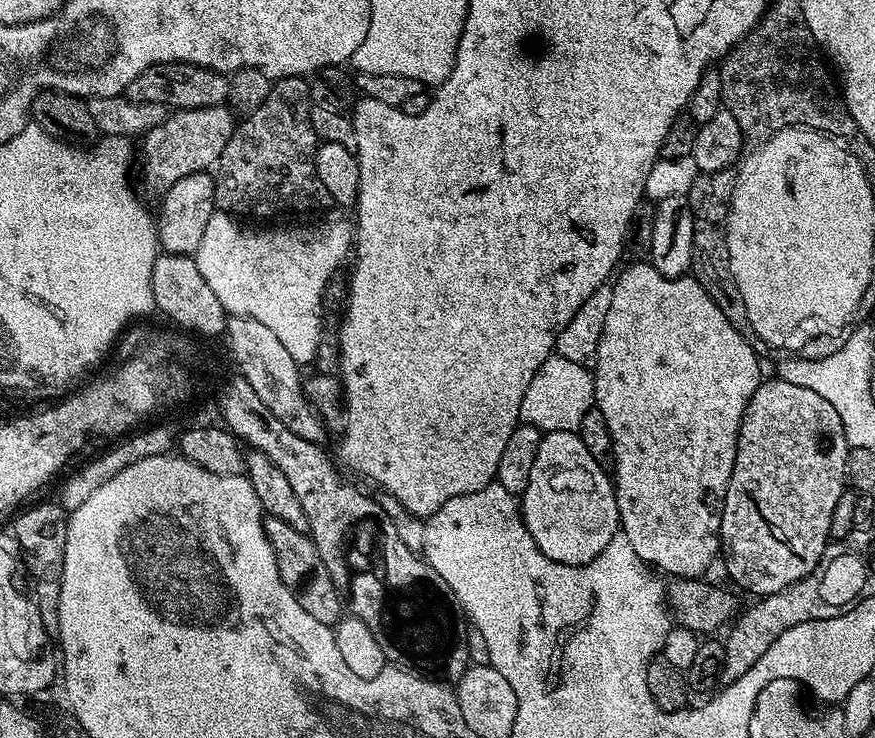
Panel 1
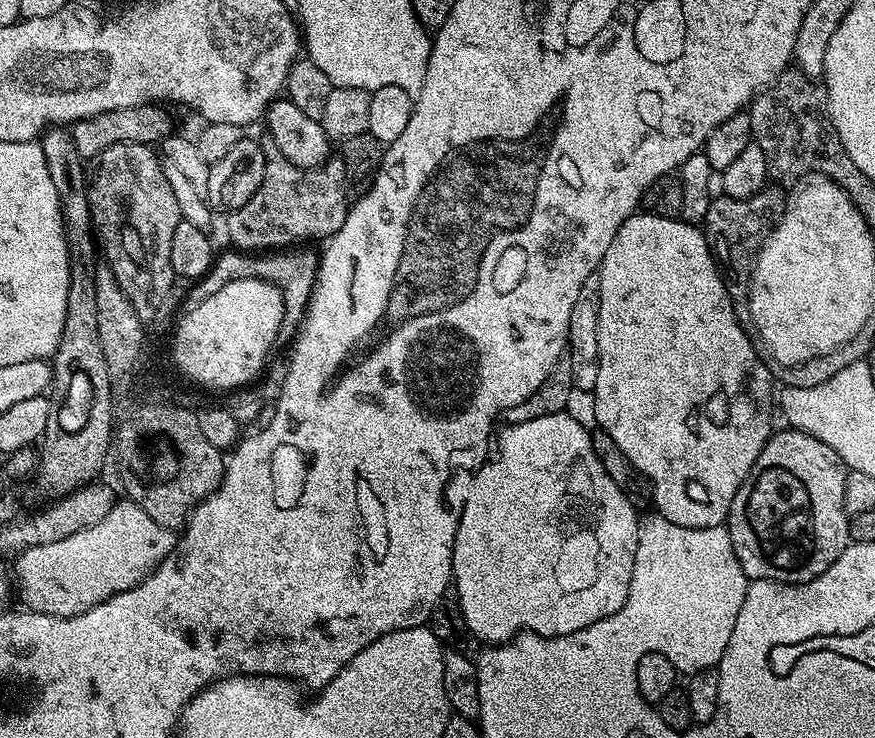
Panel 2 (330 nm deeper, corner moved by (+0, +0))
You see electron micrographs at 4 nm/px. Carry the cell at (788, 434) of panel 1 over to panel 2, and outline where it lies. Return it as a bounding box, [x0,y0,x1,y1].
[726,431,849,584]

